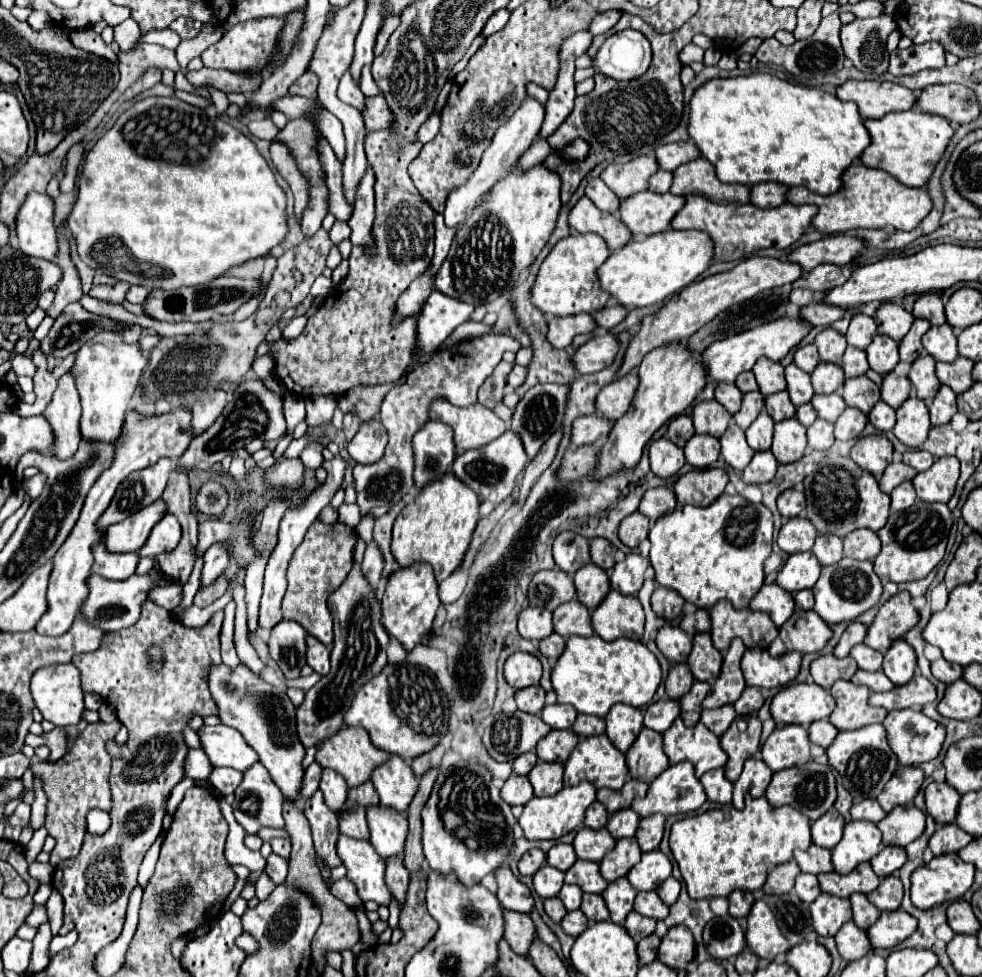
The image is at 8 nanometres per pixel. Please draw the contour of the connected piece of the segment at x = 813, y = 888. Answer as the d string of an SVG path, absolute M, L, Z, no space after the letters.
M800 872L796 876L794 890L800 896L800 900L804 900L804 902L812 902L820 894L820 886L818 886L816 876L814 874L804 874L804 872Z

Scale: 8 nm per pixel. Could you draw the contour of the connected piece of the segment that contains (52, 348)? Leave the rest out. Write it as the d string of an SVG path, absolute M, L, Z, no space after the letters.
M74 302L74 304L68 304L66 310L56 318L54 326L50 328L50 332L44 338L44 342L40 344L40 348L44 350L44 354L56 356L56 358L66 358L68 354L76 352L86 340L100 334L100 330L114 330L114 334L120 334L124 338L124 342L138 342L146 332L140 324L126 324L126 322L120 322L120 320L114 320L114 318L108 318L108 316L92 314L92 312L84 310L78 302Z

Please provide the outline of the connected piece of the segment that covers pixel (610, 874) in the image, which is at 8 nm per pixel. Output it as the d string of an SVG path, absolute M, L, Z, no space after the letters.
M620 838L616 842L616 848L606 854L606 858L600 862L600 874L606 882L618 880L628 874L628 870L640 860L640 848L636 838Z

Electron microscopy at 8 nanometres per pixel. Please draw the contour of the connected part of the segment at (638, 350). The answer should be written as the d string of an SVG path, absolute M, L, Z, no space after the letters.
M750 256L750 258L742 260L738 266L734 266L730 272L720 272L720 274L704 278L702 282L694 282L694 284L686 286L682 292L674 294L668 300L668 304L664 304L656 314L642 318L638 334L632 336L632 340L628 344L622 366L618 370L618 378L628 374L632 368L636 368L642 362L642 358L648 352L652 352L654 348L680 344L682 340L690 338L696 330L700 330L706 322L716 318L716 314L730 308L732 304L740 304L764 290L778 288L786 282L794 282L800 276L802 276L802 268L798 264L776 260L776 258L766 258L766 256Z

